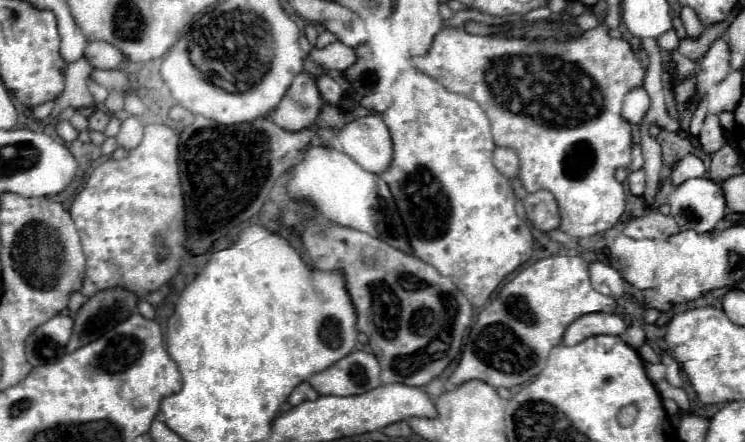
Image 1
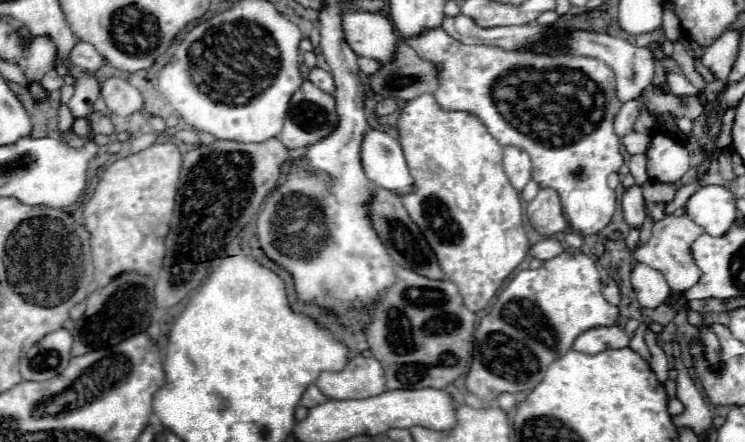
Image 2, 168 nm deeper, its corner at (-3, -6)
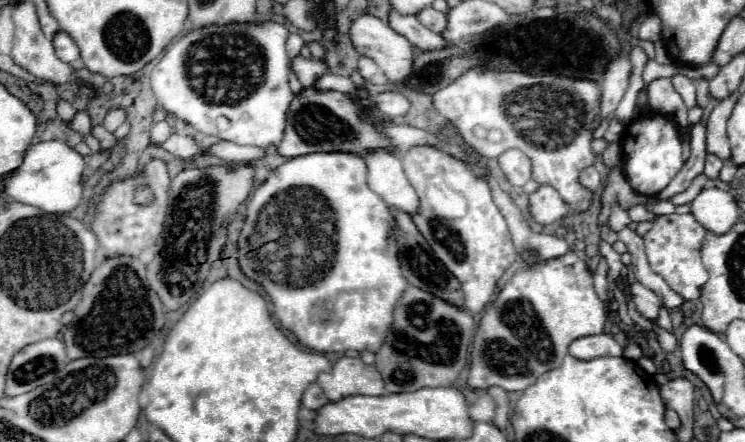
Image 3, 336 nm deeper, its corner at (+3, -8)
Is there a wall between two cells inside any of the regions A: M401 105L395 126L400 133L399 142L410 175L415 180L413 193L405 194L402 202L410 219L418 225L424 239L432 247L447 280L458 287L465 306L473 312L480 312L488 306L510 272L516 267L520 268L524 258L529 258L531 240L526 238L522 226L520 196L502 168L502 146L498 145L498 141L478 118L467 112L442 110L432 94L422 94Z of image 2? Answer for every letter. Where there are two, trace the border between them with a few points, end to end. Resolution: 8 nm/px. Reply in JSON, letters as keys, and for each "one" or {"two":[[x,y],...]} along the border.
{"A":"one"}

